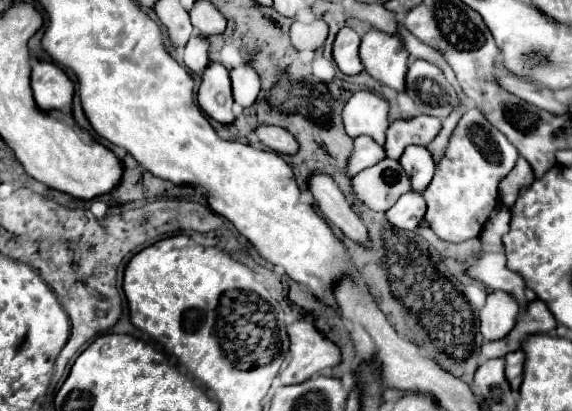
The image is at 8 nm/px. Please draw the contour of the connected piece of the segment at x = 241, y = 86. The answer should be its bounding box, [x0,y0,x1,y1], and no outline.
[231,63,261,107]

